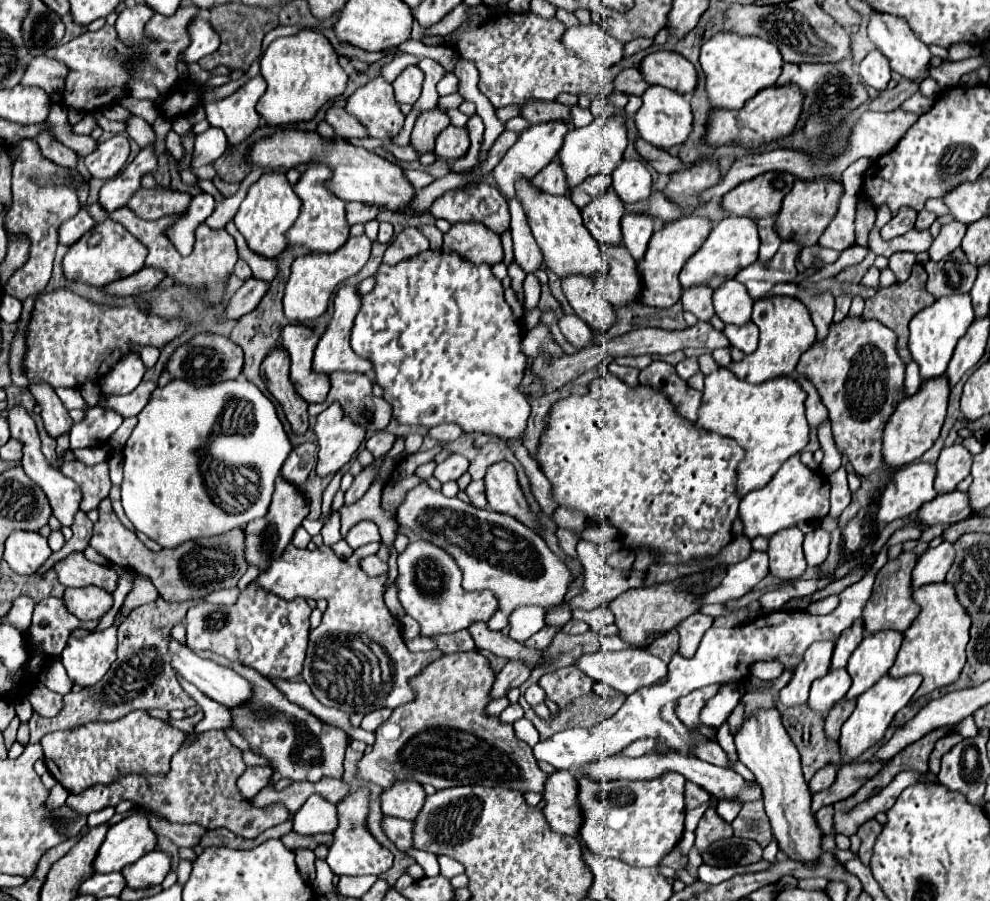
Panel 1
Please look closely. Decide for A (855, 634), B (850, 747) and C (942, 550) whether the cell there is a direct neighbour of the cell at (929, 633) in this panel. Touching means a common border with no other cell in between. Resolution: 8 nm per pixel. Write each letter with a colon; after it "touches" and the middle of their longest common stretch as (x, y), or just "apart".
A: apart
B: touches (909, 674)
C: touches (928, 583)

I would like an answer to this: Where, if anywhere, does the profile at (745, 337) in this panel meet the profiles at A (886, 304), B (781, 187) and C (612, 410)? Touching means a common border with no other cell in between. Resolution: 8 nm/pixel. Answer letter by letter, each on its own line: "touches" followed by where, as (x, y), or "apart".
A: apart
B: apart
C: apart

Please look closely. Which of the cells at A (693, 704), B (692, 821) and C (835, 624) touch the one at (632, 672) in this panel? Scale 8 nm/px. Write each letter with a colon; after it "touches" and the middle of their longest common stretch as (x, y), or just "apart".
A: apart
B: apart
C: touches (653, 684)

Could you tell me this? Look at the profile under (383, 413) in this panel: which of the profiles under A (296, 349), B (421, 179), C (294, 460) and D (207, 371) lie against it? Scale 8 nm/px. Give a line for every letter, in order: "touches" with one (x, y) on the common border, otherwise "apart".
A: touches (326, 395)
B: apart
C: apart
D: apart

